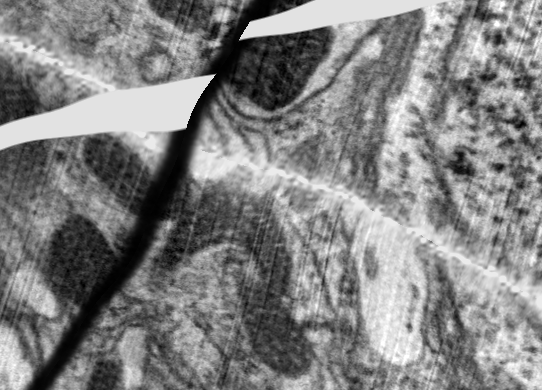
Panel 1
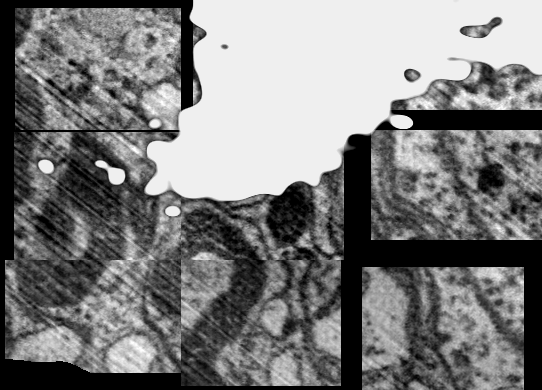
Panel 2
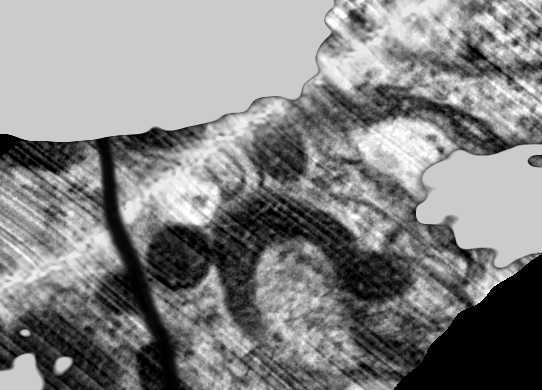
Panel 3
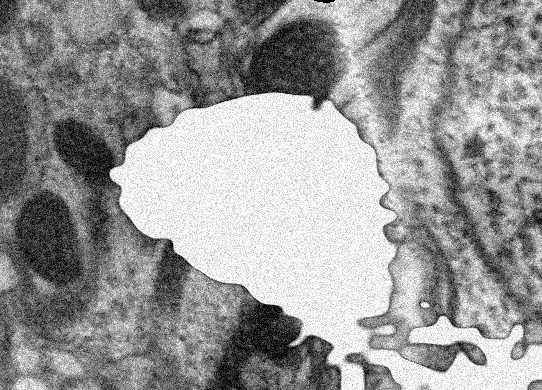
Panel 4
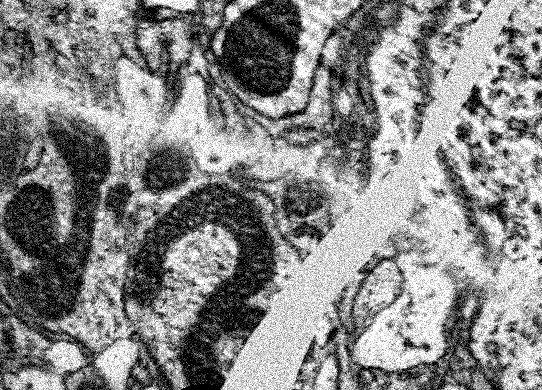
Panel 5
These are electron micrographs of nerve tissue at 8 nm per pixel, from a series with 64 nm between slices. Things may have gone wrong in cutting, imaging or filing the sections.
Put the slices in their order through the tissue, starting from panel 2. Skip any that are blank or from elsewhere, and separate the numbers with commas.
2, 5, 4, 3, 1

